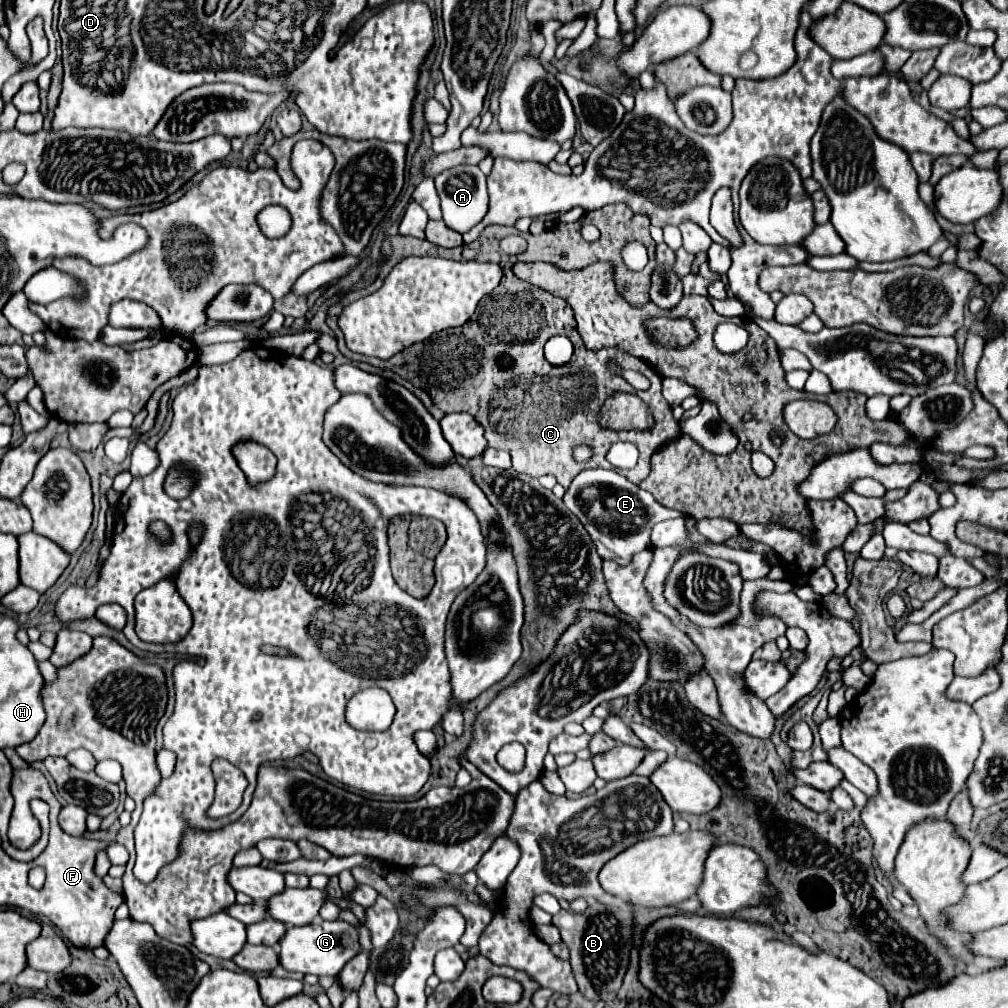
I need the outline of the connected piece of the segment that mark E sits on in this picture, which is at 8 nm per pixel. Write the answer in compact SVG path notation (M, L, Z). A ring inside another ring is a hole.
M603 468L579 472L567 488L563 502L591 534L599 556L621 566L627 566L627 562L631 562L639 550L647 550L647 546L651 546L651 526L681 516L681 512L661 506L653 494L641 490L615 470Z

